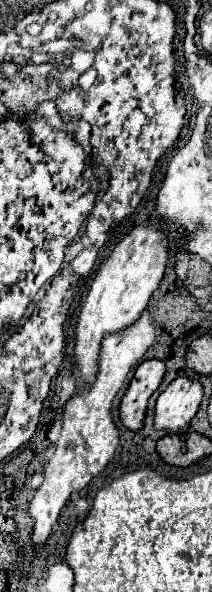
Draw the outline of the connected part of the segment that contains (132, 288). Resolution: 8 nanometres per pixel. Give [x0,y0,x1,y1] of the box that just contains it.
[73,226,167,394]

